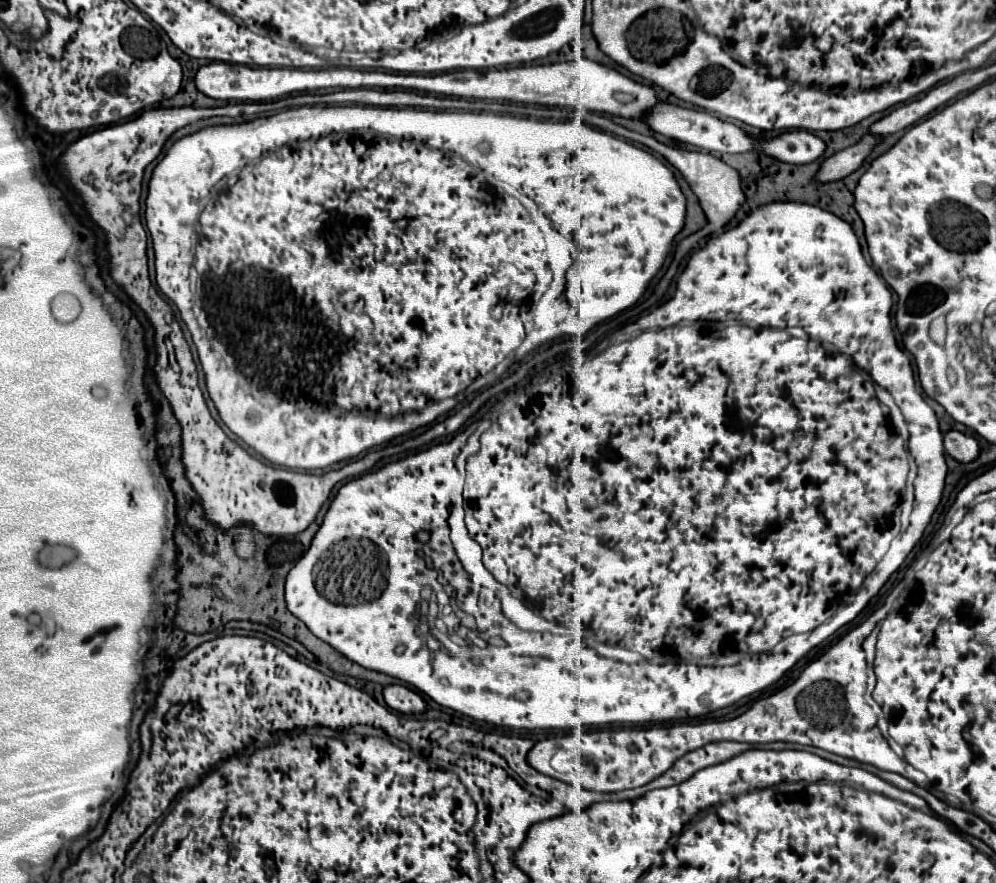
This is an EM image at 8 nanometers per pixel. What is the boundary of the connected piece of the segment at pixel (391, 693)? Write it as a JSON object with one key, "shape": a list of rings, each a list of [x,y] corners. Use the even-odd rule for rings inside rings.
{"shape":[[[390,684],[390,686],[384,686],[382,690],[384,694],[384,702],[396,710],[396,712],[402,712],[402,714],[420,714],[424,712],[426,704],[422,700],[422,696],[402,684]]]}

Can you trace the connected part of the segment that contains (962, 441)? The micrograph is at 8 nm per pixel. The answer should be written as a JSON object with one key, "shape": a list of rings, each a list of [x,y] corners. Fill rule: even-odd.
{"shape":[[[948,430],[944,434],[944,448],[958,462],[972,462],[978,456],[976,440],[958,430]]]}

